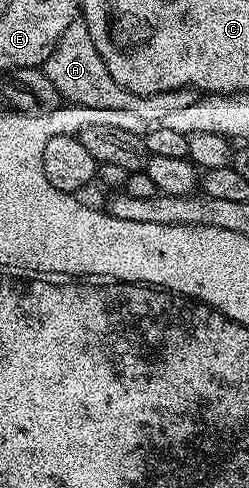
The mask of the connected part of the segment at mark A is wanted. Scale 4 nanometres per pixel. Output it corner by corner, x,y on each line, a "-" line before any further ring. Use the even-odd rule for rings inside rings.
76,18
62,33
58,45
50,53
43,68
46,77
58,89
61,100
68,105
82,105
90,109
127,109
144,119
145,124
160,125
166,117
170,117
175,111
179,111
198,101
201,92
194,87
183,87
182,89
170,89
153,95
139,95
130,93
114,77
110,77
110,69
106,69
106,61
102,61
102,53
94,45
90,37
90,29
84,24
83,18

